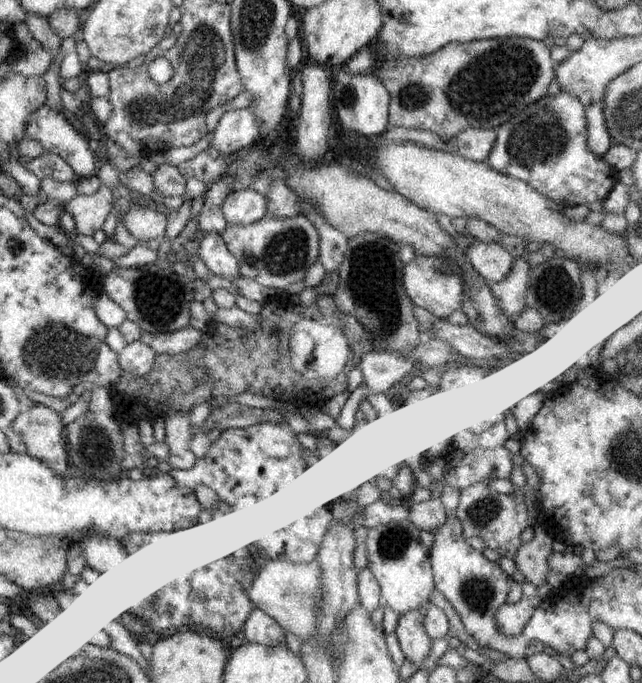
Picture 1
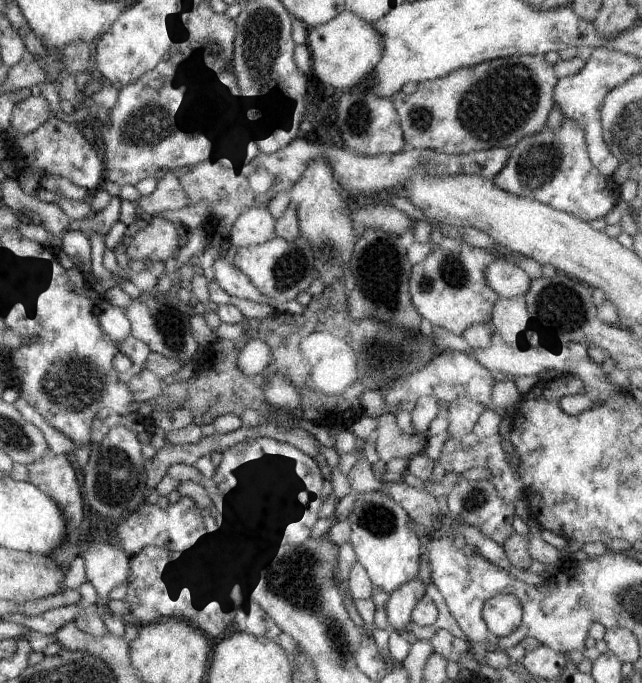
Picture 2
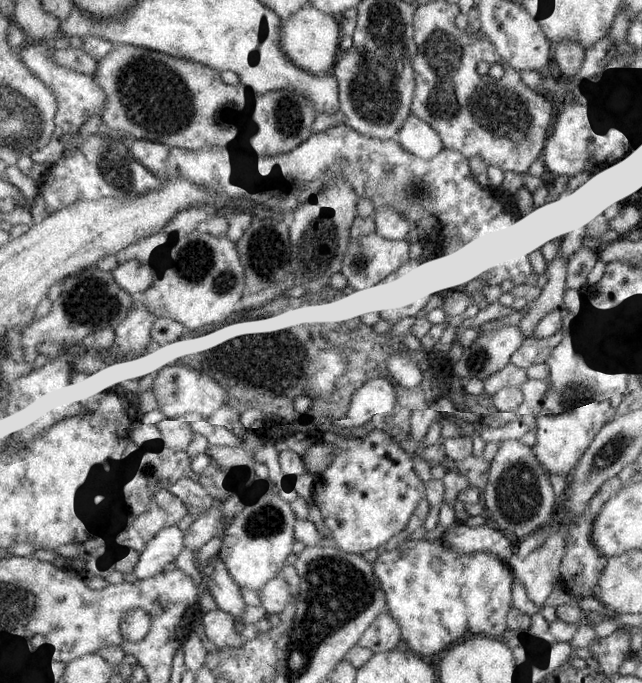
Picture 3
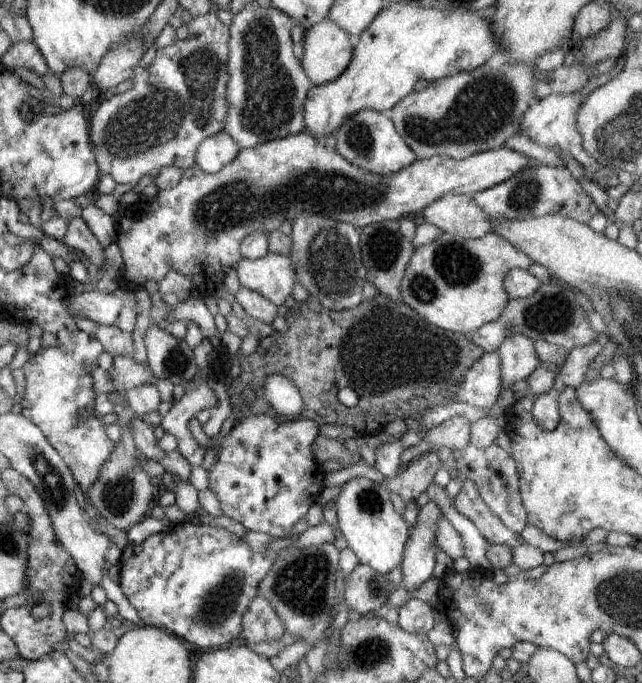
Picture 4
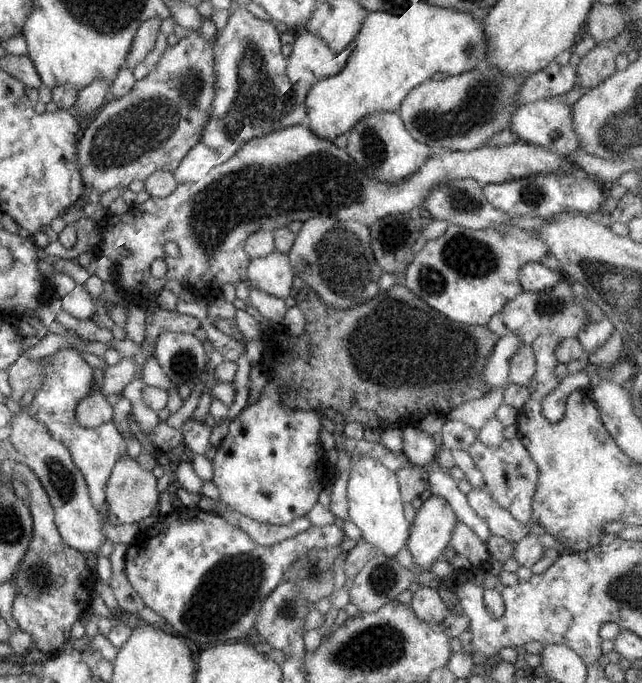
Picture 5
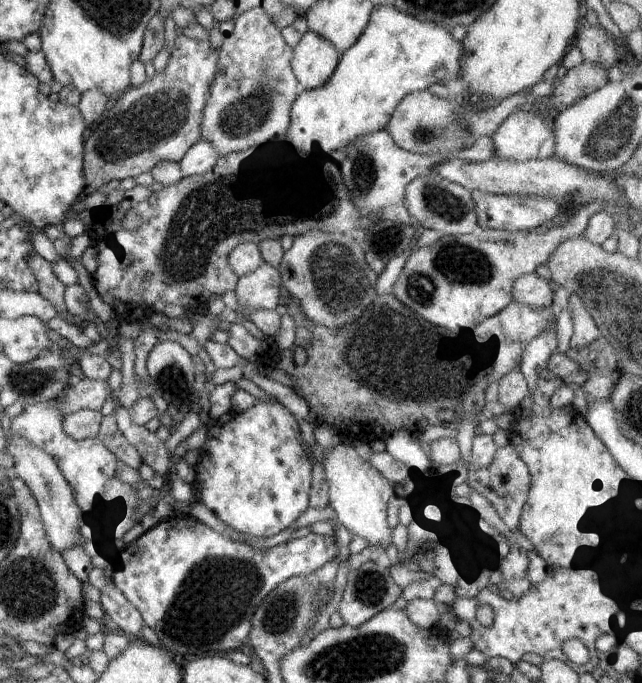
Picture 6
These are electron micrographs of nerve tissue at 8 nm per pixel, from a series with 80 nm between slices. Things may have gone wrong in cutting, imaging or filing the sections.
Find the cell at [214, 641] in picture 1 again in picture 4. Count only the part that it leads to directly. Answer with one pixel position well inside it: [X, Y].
[150, 670]

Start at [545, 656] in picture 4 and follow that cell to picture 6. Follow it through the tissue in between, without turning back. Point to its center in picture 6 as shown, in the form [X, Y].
[560, 680]

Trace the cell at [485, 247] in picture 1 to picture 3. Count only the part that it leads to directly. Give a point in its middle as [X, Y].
[133, 277]

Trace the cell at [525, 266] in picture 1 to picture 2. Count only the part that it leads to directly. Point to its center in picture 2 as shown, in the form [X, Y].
[511, 320]

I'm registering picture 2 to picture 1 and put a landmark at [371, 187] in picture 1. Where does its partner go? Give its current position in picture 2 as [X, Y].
[379, 199]

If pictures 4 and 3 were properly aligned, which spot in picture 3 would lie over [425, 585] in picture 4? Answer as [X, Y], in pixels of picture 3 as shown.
[211, 593]

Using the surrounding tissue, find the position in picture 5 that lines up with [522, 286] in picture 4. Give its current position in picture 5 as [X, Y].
[531, 278]

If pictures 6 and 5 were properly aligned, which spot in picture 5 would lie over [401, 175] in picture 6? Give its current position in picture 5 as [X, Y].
[410, 167]

